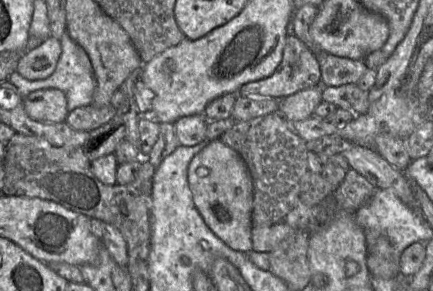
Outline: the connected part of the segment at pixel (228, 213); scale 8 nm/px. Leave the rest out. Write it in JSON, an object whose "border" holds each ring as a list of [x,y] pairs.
{"border":[[[219,139],[210,140],[190,161],[187,179],[194,205],[213,233],[235,251],[251,250],[253,182],[239,153]]]}

